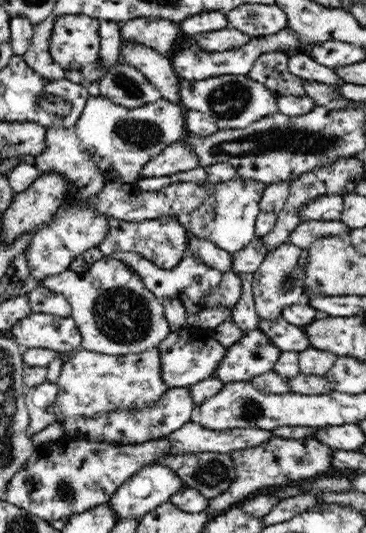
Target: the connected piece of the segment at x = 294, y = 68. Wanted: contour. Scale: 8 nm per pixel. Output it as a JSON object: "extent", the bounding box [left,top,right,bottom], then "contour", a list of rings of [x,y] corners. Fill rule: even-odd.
{"extent":[288,50,344,86],"contour":[[[304,50],[291,54],[288,61],[288,68],[293,75],[301,79],[318,81],[319,83],[325,83],[330,86],[344,82],[344,79],[341,79],[338,73],[335,73],[334,68],[321,65]]]}

